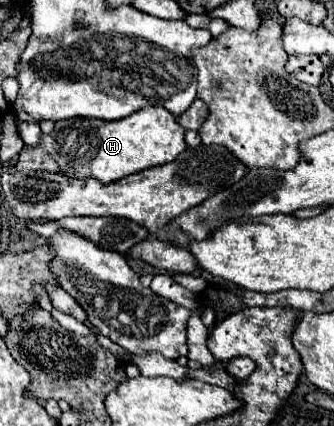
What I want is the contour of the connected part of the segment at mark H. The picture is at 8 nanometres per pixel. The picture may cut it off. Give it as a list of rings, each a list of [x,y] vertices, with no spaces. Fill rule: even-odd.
[[[145,107],[121,121],[67,119],[57,121],[51,135],[41,137],[39,147],[25,147],[17,157],[17,171],[53,171],[69,177],[95,177],[101,183],[113,183],[131,173],[173,161],[187,149],[185,129],[165,107]]]

